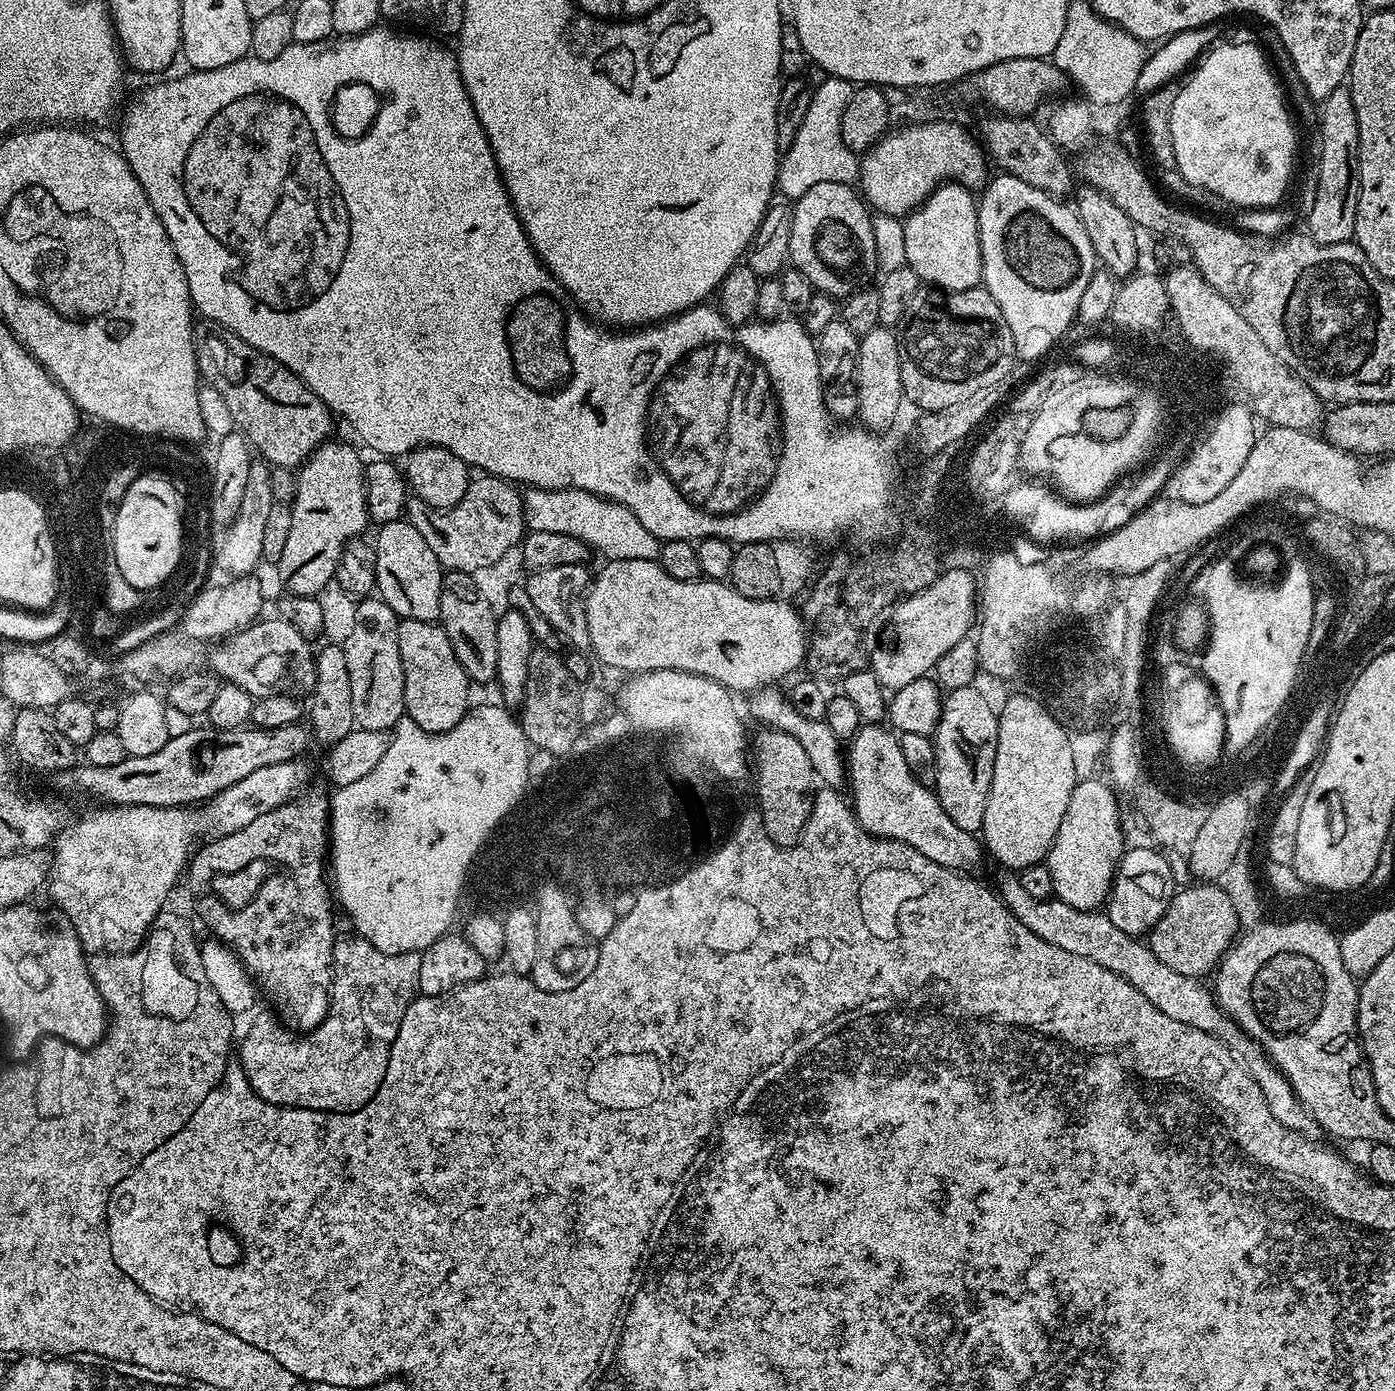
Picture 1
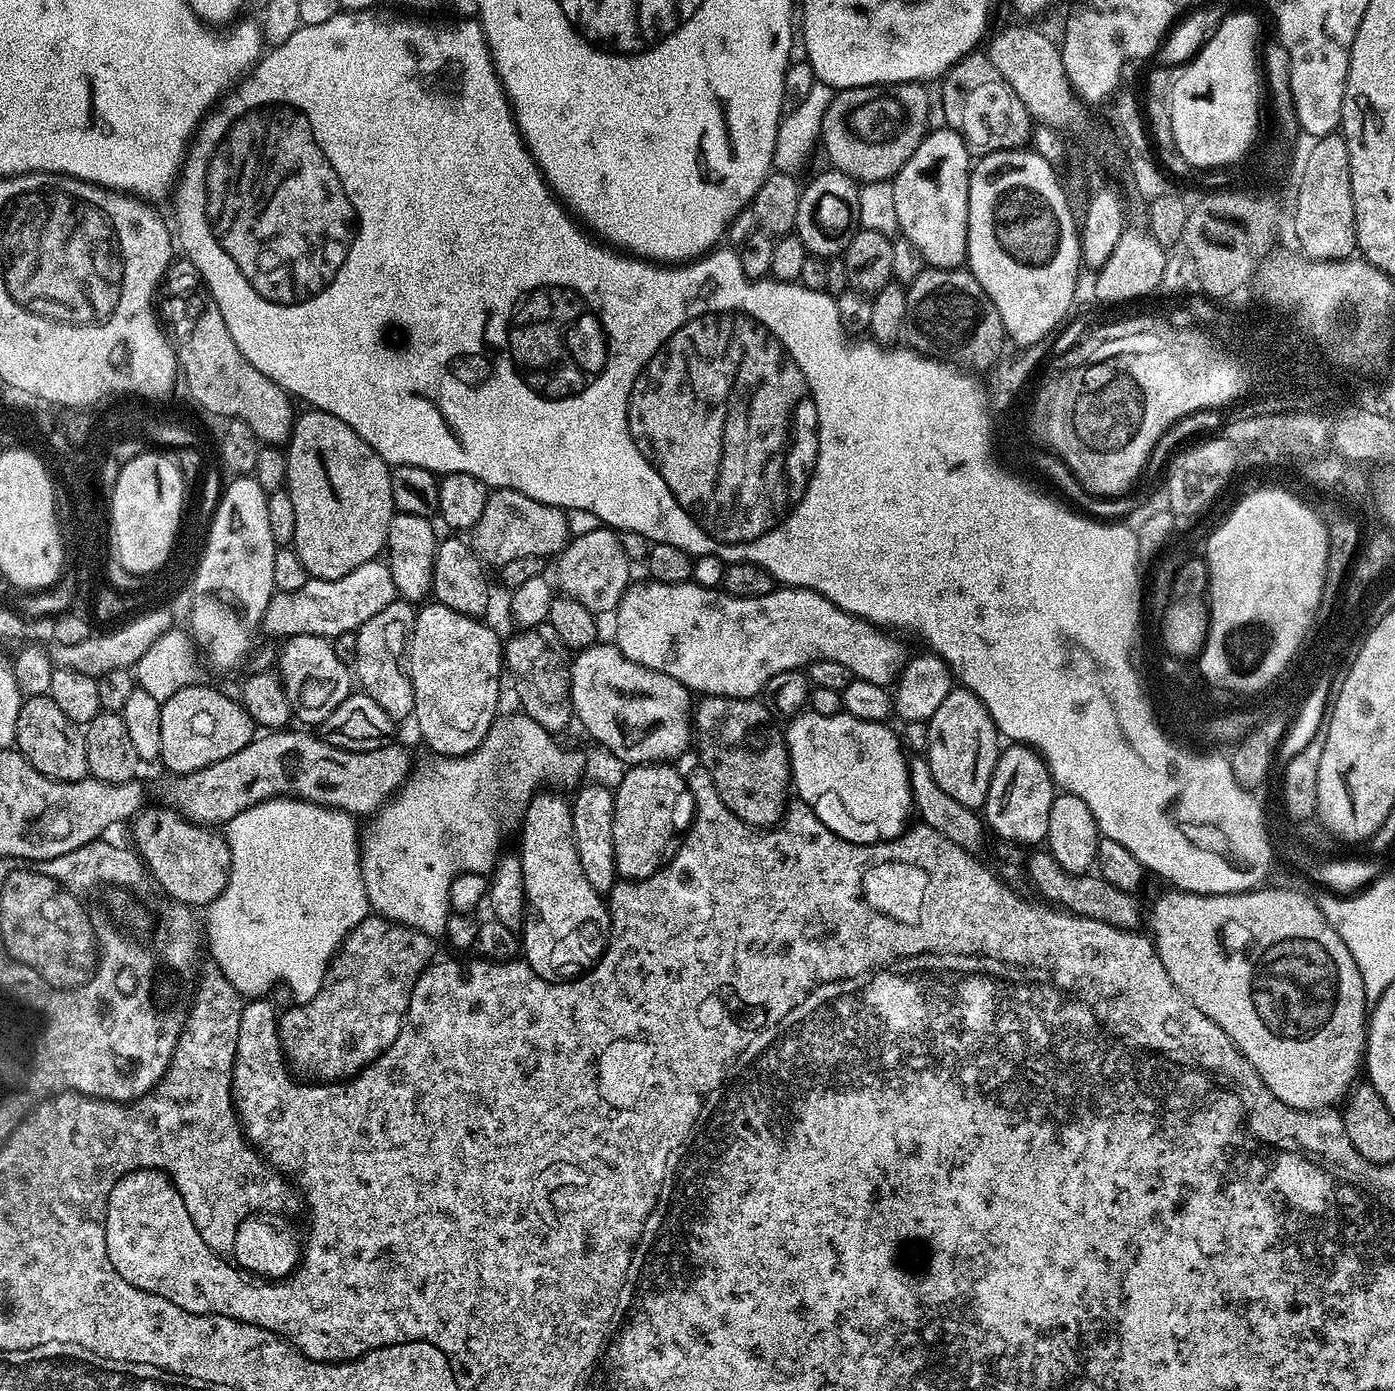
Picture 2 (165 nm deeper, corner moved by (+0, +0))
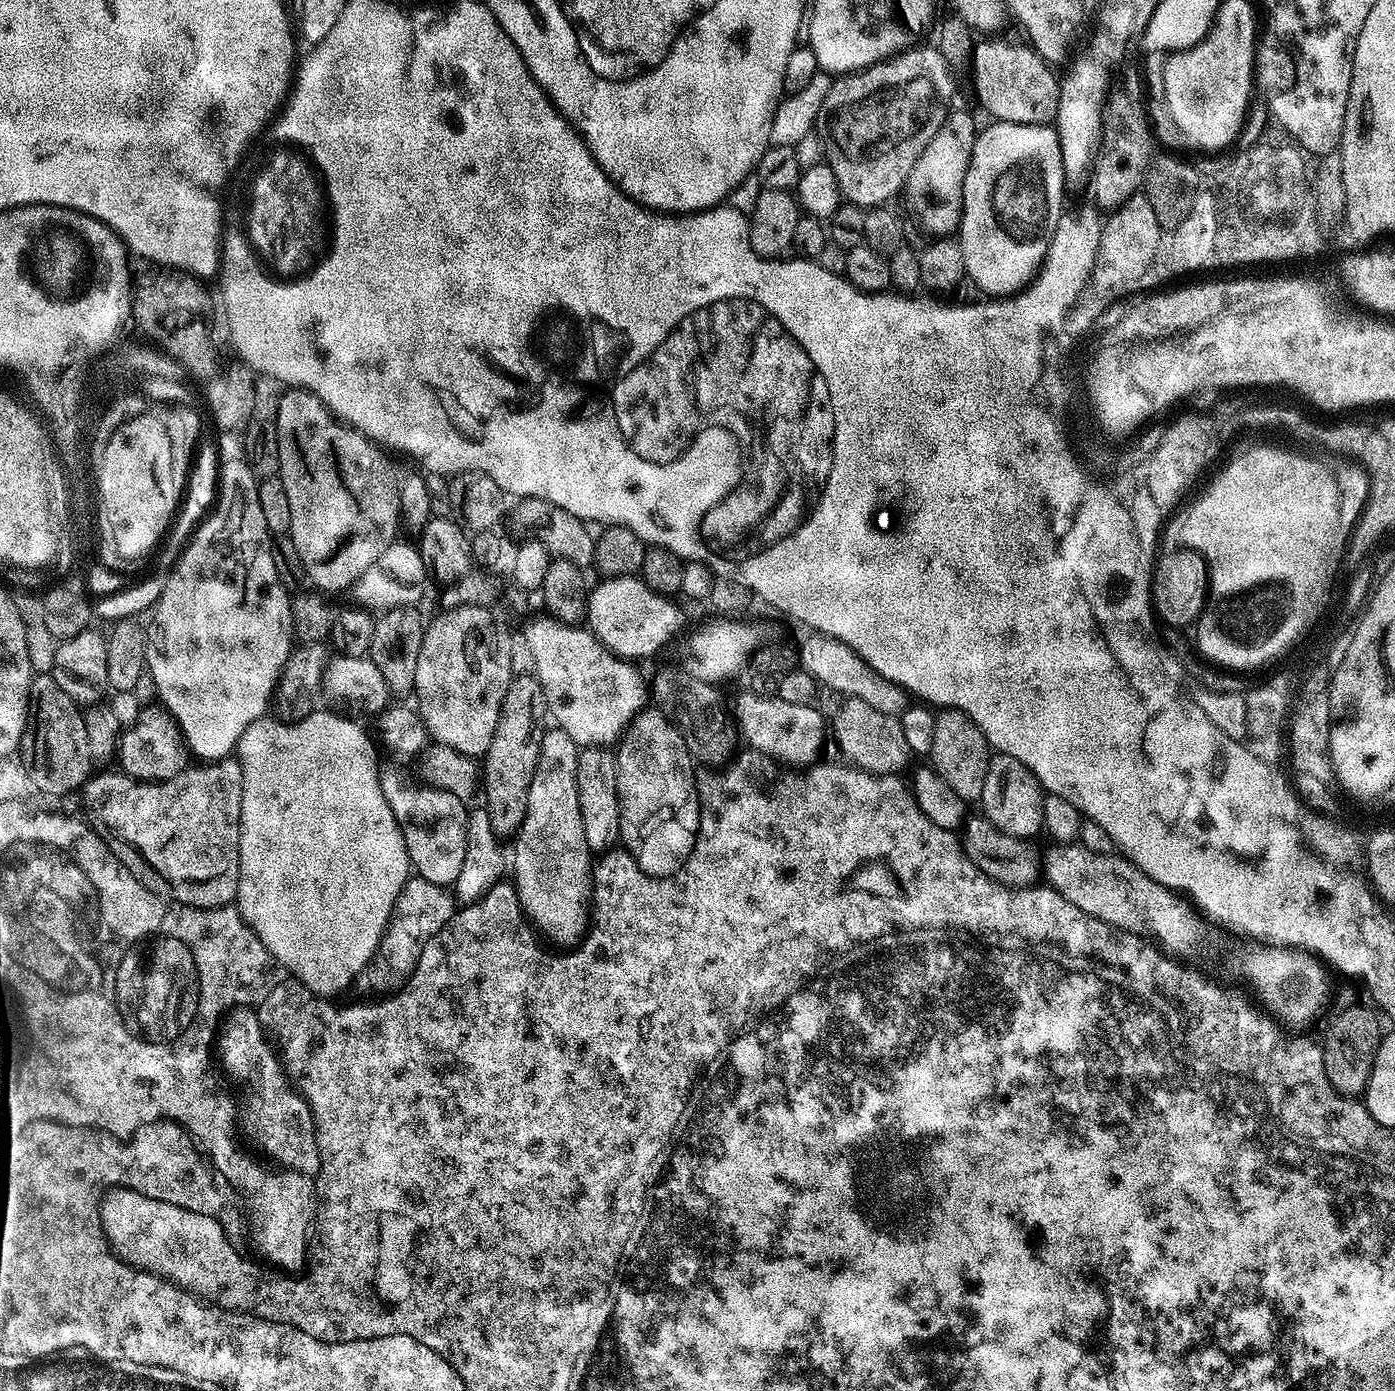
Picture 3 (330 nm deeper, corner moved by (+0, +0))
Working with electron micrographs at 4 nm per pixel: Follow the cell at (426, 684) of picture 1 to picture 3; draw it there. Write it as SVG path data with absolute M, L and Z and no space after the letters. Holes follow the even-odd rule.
M465 606L464 608L450 608L441 611L439 614L441 616L433 624L429 623L424 629L424 637L418 654L417 670L415 671L413 682L414 697L416 696L417 700L415 703L418 705L418 711L420 717L424 720L424 725L428 728L428 735L435 743L445 744L462 754L480 758L487 752L490 746L490 738L494 738L494 726L498 726L498 714L502 710L502 698L506 698L506 690L510 686L514 675L514 669L512 669L512 640L508 637L507 630L491 616L493 613L489 609Z

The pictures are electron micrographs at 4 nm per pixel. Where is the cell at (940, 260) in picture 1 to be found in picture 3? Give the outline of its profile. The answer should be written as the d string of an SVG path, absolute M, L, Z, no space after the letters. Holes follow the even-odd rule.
M949 111L948 117L942 122L942 126L938 130L938 134L934 134L934 138L930 138L926 150L922 150L918 162L914 162L914 170L910 170L910 178L906 185L908 200L912 203L913 210L916 211L914 213L915 219L919 221L919 225L925 233L931 234L933 232L931 235L936 238L951 237L960 227L960 219L964 213L966 170L978 135L975 118L968 112L956 111Z

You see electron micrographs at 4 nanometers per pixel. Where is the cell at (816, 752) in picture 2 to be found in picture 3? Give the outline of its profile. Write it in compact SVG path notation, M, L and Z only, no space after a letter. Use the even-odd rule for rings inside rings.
M751 690L745 692L745 696L736 700L734 718L738 723L739 733L743 739L744 736L748 739L749 749L763 752L765 756L771 756L773 761L784 766L812 766L821 759L820 747L824 744L826 719L812 704L797 706L772 696L758 696Z

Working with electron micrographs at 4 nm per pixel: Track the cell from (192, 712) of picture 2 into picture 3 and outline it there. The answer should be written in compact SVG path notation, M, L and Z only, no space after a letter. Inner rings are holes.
M144 706L140 719L120 737L118 764L135 780L169 780L183 772L190 764L190 749L184 740L175 717L163 706ZM124 767L124 768L123 768Z

